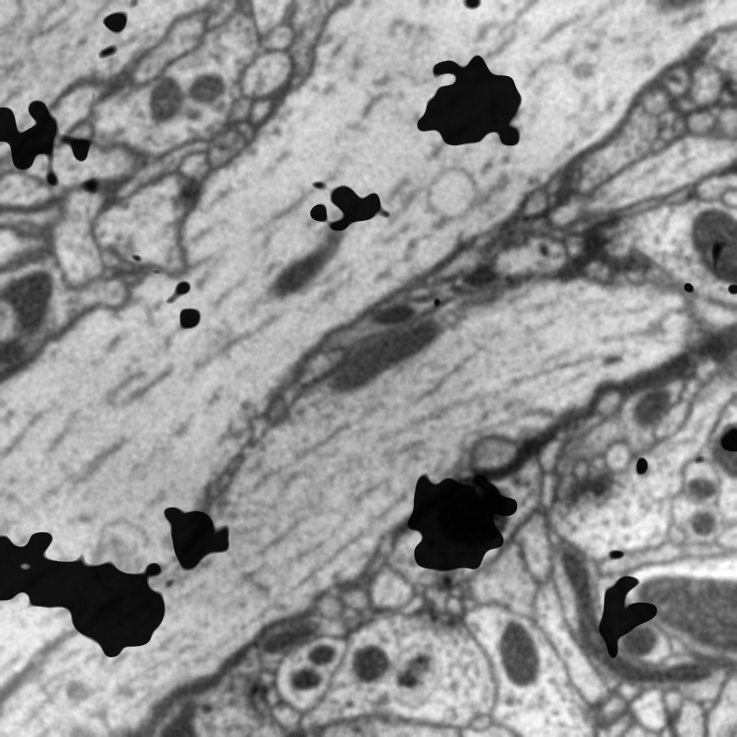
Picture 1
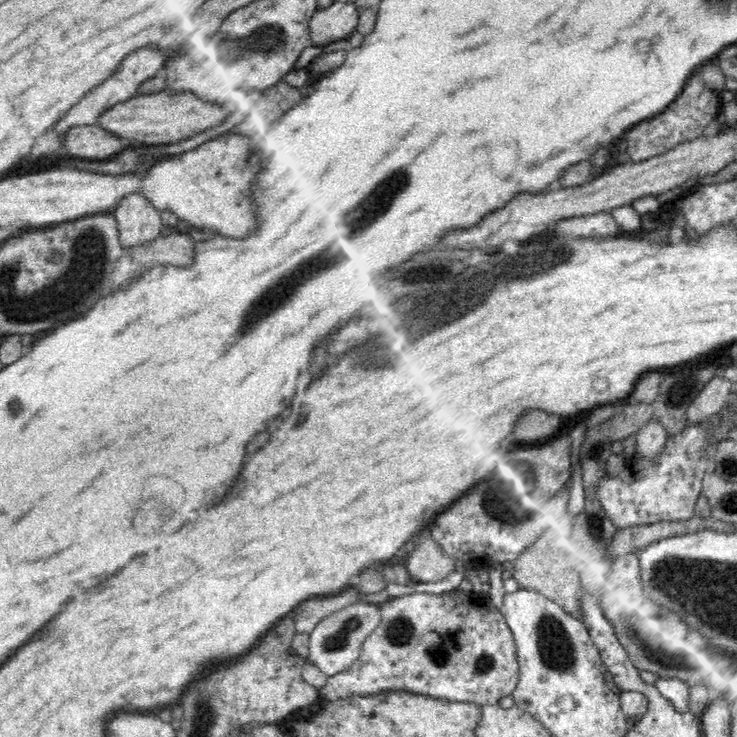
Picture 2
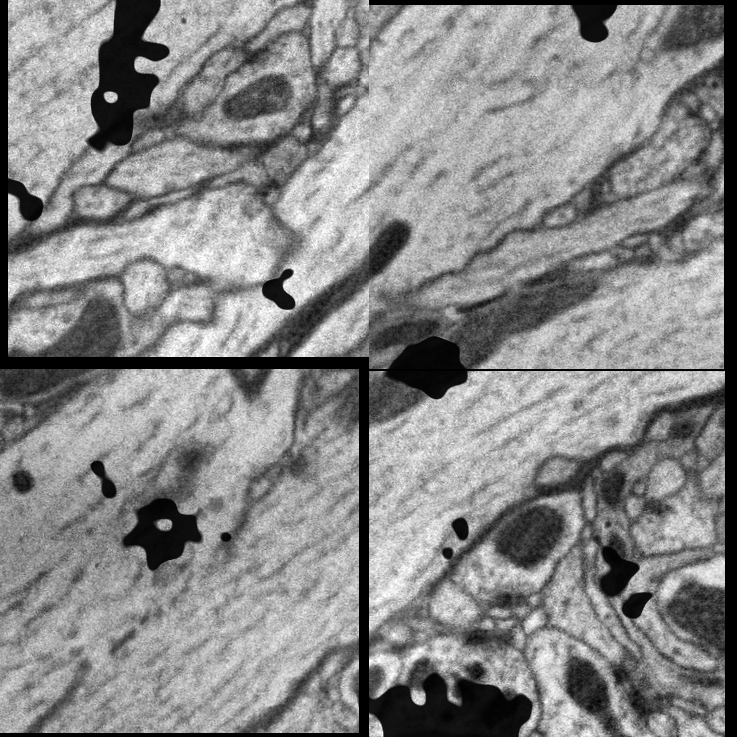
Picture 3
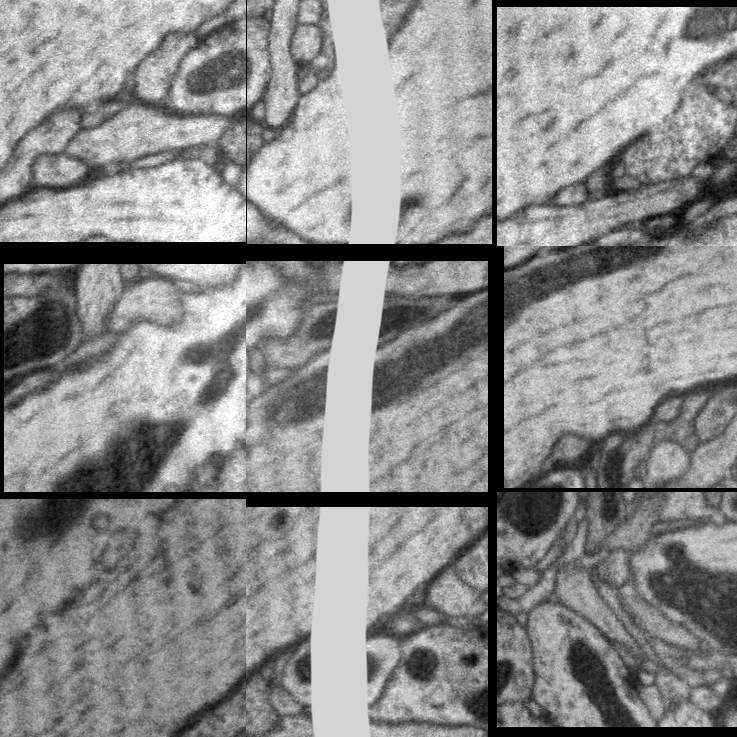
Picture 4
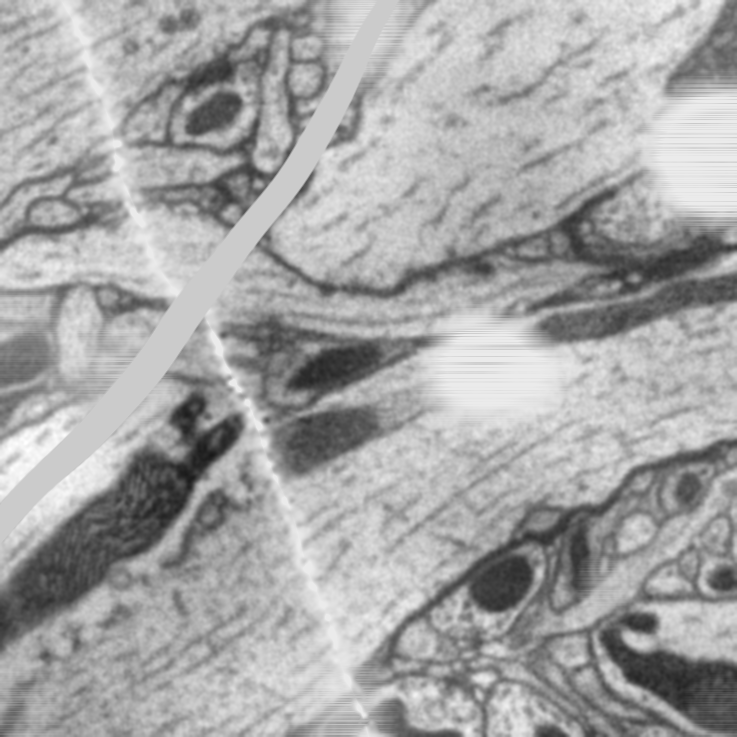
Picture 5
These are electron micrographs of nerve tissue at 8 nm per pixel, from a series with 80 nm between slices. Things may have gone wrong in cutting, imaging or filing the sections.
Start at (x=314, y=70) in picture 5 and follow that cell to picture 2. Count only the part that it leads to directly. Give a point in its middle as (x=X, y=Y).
(x=339, y=21)

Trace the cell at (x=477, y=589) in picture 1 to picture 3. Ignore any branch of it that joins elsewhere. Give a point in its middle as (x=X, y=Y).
(x=569, y=608)

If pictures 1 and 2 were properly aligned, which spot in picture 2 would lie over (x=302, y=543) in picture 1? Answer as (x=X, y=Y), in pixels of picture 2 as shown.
(x=342, y=511)

